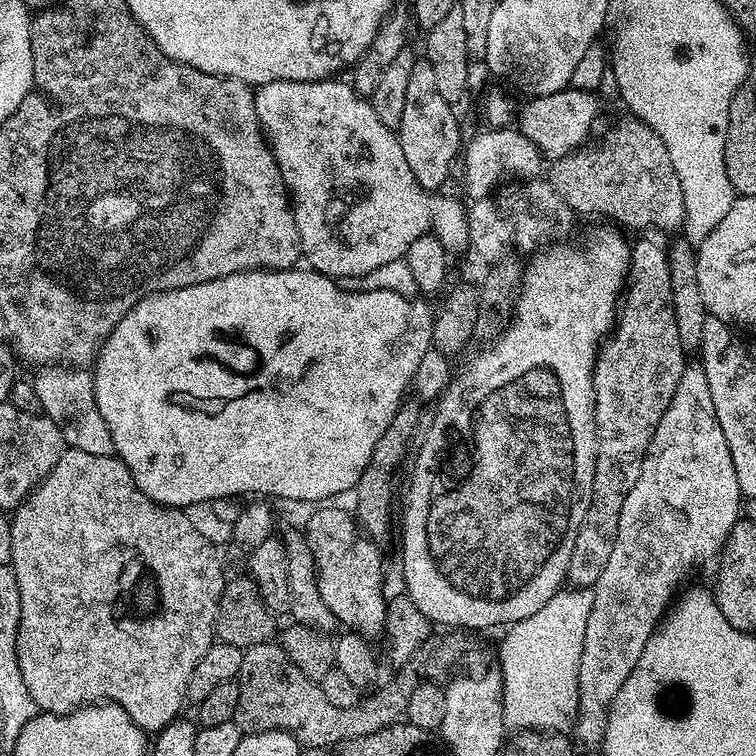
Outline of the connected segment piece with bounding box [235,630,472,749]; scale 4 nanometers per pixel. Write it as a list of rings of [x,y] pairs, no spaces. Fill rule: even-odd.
[[[444,630],[439,634],[433,634],[428,637],[426,642],[413,656],[408,663],[403,665],[402,670],[385,688],[380,689],[374,696],[365,695],[358,704],[350,709],[339,709],[326,698],[321,685],[315,680],[306,678],[294,662],[286,654],[283,643],[269,642],[267,644],[252,644],[244,649],[242,666],[238,683],[240,685],[240,697],[238,698],[238,710],[236,711],[235,723],[240,725],[241,733],[250,732],[291,732],[298,743],[309,748],[331,749],[333,746],[339,746],[346,740],[352,740],[356,736],[365,736],[374,734],[383,728],[389,728],[392,724],[401,723],[406,706],[410,702],[410,694],[414,694],[417,684],[424,682],[440,682],[443,676],[451,677],[456,667],[463,662],[471,650],[472,644],[468,641],[469,633],[464,630]]]

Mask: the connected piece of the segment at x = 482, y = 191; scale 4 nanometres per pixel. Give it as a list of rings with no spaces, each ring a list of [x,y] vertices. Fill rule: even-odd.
[[[489,127],[485,131],[478,133],[469,144],[467,141],[466,147],[462,152],[462,164],[464,160],[464,188],[468,191],[467,199],[469,201],[481,200],[482,198],[493,195],[505,182],[534,180],[541,175],[541,154],[534,146],[534,142],[530,142],[530,138],[522,135],[519,127]]]

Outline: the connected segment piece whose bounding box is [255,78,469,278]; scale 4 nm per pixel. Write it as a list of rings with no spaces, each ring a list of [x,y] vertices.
[[[329,78],[326,80],[315,80],[314,82],[298,82],[297,80],[275,80],[269,84],[259,85],[255,89],[256,94],[256,113],[260,119],[260,127],[264,129],[264,135],[268,141],[268,147],[272,149],[274,158],[278,162],[278,170],[282,174],[284,179],[284,185],[288,187],[288,194],[290,197],[290,203],[292,205],[292,213],[294,214],[294,222],[298,226],[298,238],[300,239],[300,250],[303,259],[308,260],[307,267],[314,272],[321,272],[323,276],[330,276],[333,278],[339,278],[342,276],[357,276],[358,274],[370,274],[370,270],[378,270],[378,266],[386,266],[386,262],[394,262],[395,260],[403,260],[405,254],[408,252],[408,247],[410,242],[414,242],[414,238],[431,233],[431,235],[436,236],[441,242],[445,250],[449,254],[456,254],[460,252],[463,248],[467,249],[469,247],[468,242],[468,213],[466,211],[465,205],[459,204],[452,196],[440,196],[444,194],[437,194],[435,191],[423,188],[418,181],[414,178],[414,173],[410,171],[410,166],[406,162],[406,154],[402,154],[402,146],[400,145],[399,135],[393,129],[382,126],[382,122],[378,122],[378,114],[374,114],[371,103],[365,97],[362,97],[355,91],[351,83],[345,82],[344,84],[340,81],[340,78]]]

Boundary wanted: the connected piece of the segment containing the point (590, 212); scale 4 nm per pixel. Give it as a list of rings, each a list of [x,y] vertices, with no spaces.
[[[635,118],[620,120],[604,136],[604,141],[597,148],[581,147],[563,156],[561,160],[551,161],[546,179],[554,186],[558,198],[573,213],[585,212],[588,216],[609,216],[628,228],[657,228],[660,232],[672,232],[684,227],[684,199],[678,174],[674,174],[674,162],[662,146],[662,138],[650,130],[642,121]]]

